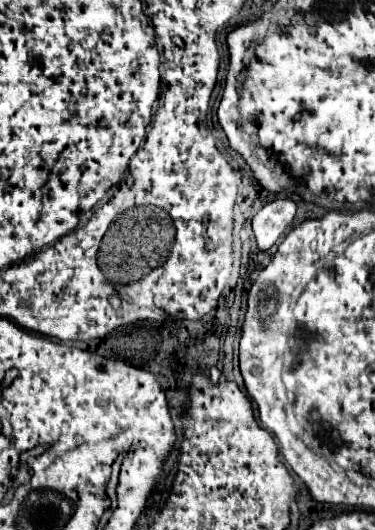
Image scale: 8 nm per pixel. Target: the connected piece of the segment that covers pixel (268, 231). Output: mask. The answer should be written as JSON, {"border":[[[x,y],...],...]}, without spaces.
{"border":[[[278,198],[274,202],[268,202],[252,220],[258,248],[260,250],[272,248],[294,220],[294,214],[296,204],[290,198]]]}

